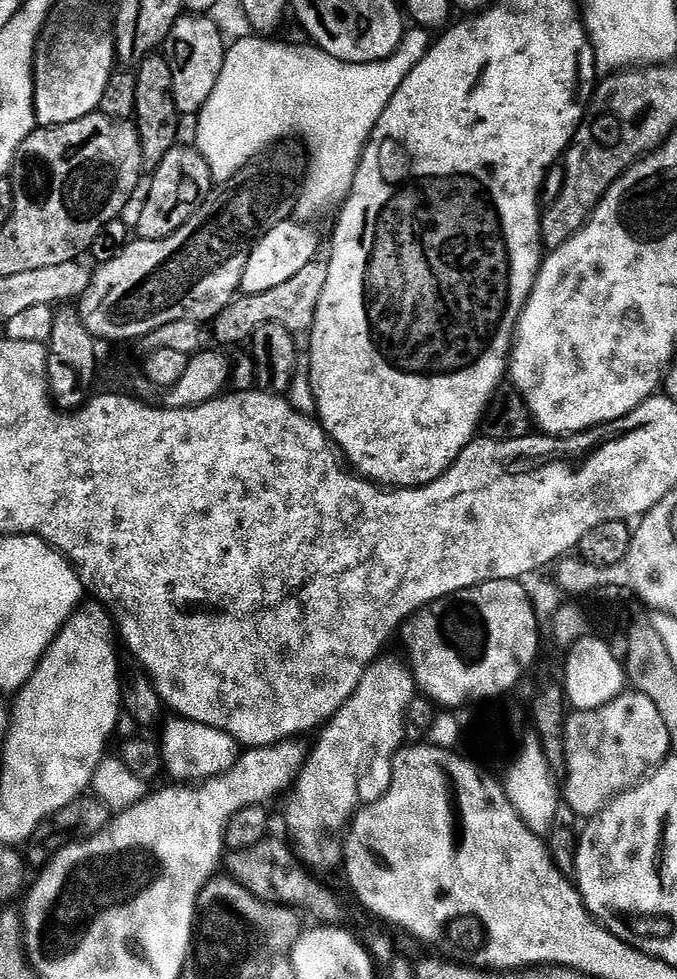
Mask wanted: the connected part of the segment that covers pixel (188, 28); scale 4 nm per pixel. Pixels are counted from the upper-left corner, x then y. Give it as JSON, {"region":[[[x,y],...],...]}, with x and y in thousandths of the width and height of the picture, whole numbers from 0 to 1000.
{"region":[[[269,14],[254,29],[251,46],[254,45],[254,95],[260,111],[267,116],[294,115],[301,105],[310,100],[322,80],[328,76],[325,64],[325,47],[334,43],[326,26],[313,29],[313,25],[295,25],[295,14]]]}

